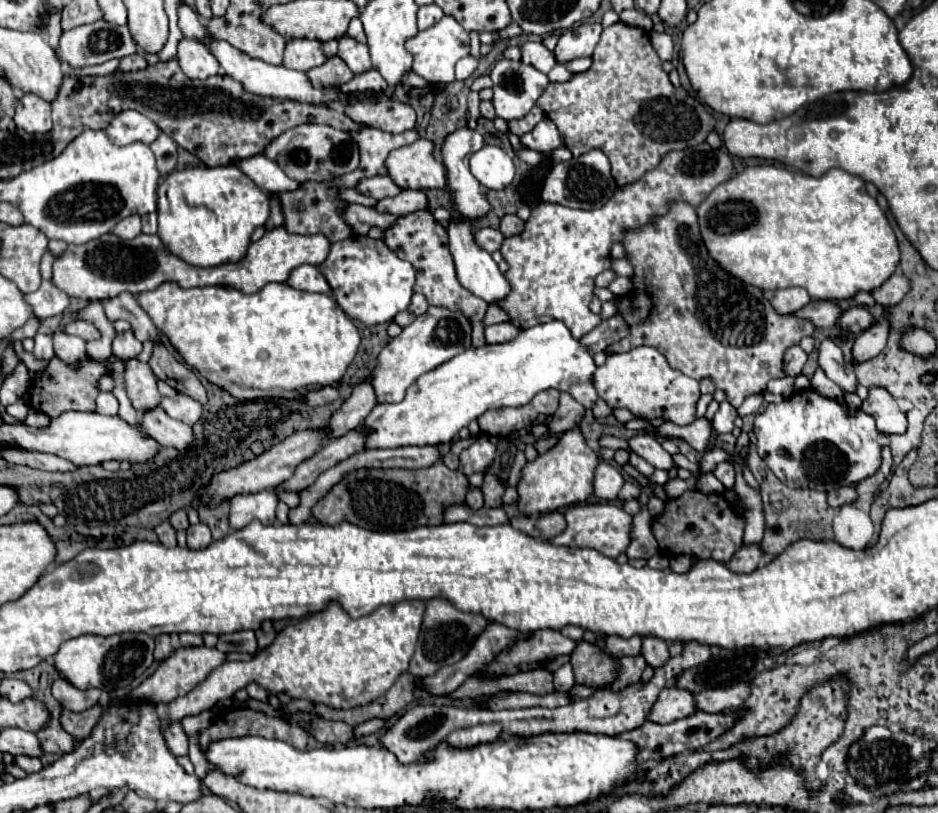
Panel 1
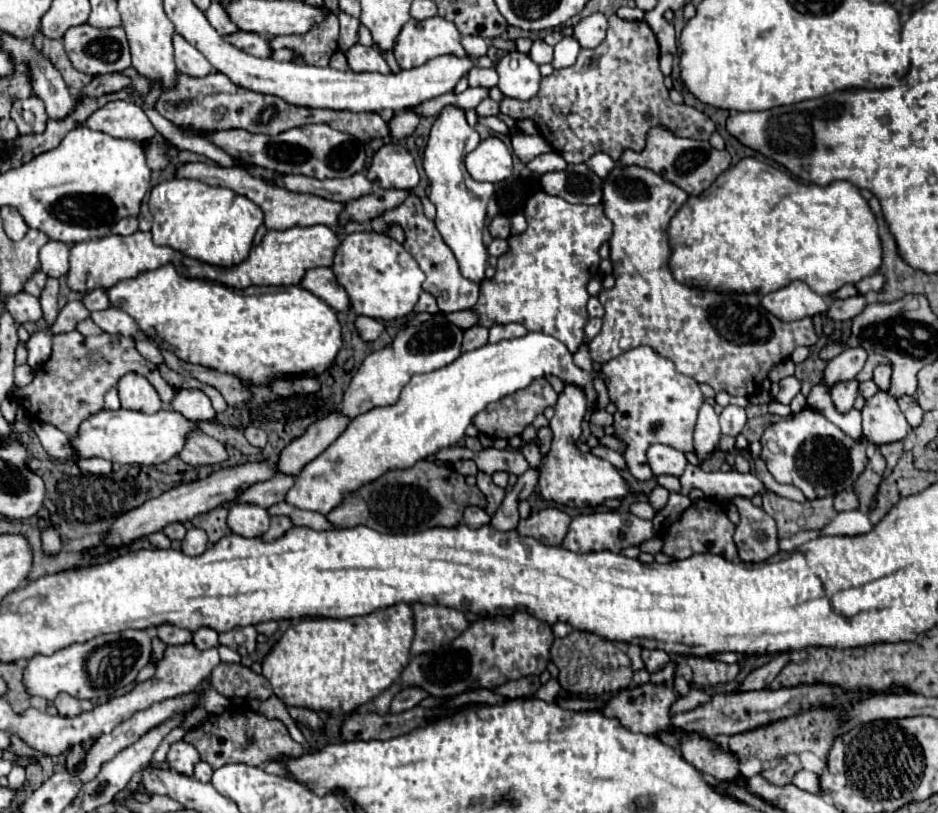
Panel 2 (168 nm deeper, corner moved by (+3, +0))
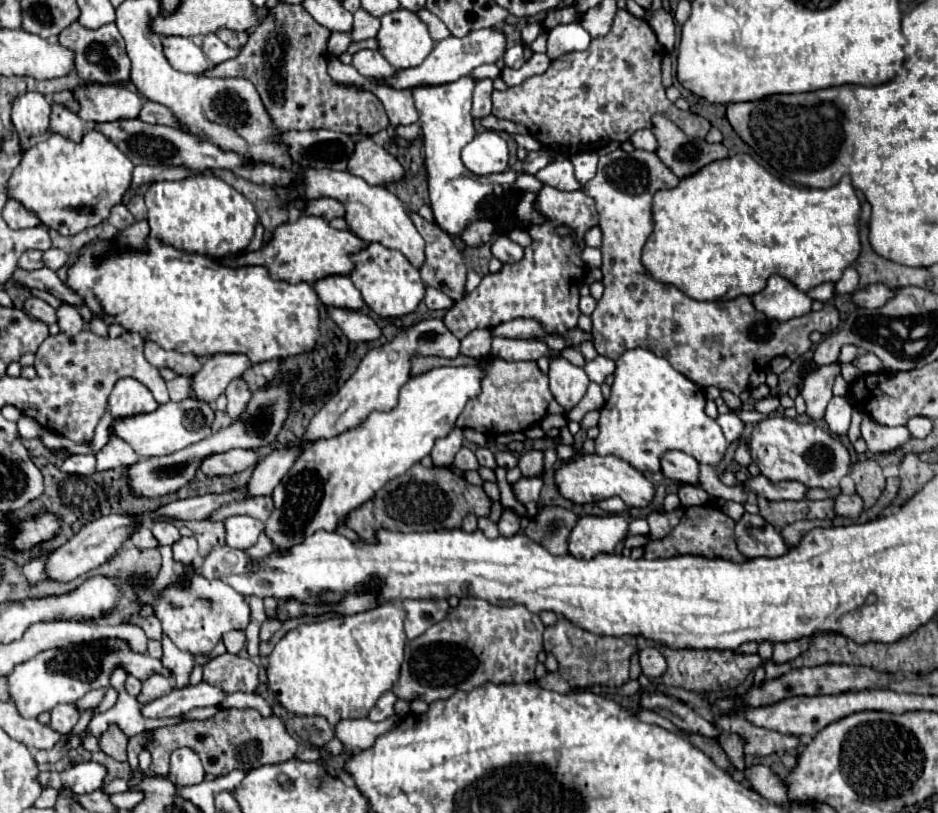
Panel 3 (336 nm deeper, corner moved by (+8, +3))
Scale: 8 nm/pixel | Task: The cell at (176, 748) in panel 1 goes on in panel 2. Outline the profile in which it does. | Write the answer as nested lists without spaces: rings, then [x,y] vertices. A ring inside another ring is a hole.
[[[183,740],[173,744],[169,754],[167,754],[167,764],[171,766],[171,770],[181,772],[185,776],[193,776],[193,768],[195,768],[195,764],[199,760],[201,760],[199,752],[191,744],[187,744]]]

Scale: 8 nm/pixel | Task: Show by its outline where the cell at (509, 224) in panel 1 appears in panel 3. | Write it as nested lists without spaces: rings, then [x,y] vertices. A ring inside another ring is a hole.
[[[480,219],[480,221],[474,221],[472,225],[468,225],[468,229],[462,233],[462,241],[470,247],[480,247],[484,243],[488,243],[494,235],[494,225],[492,221],[486,221],[486,219]]]

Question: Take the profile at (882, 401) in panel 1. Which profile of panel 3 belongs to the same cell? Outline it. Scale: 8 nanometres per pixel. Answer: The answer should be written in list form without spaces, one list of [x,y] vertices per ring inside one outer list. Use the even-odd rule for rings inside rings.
[[[866,413],[862,419],[862,437],[872,453],[888,453],[904,445],[910,439],[910,431],[906,427],[880,425]]]

